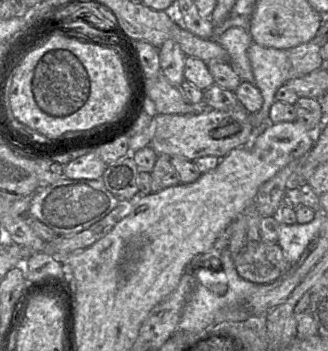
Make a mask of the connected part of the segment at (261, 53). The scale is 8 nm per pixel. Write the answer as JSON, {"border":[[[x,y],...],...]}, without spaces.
{"border":[[[253,42],[248,48],[247,54],[254,75],[254,84],[263,97],[261,109],[250,114],[254,130],[264,121],[268,121],[268,125],[276,124],[272,123],[269,117],[270,108],[276,101],[276,91],[287,81],[302,75],[294,69],[287,50],[263,47]]]}

